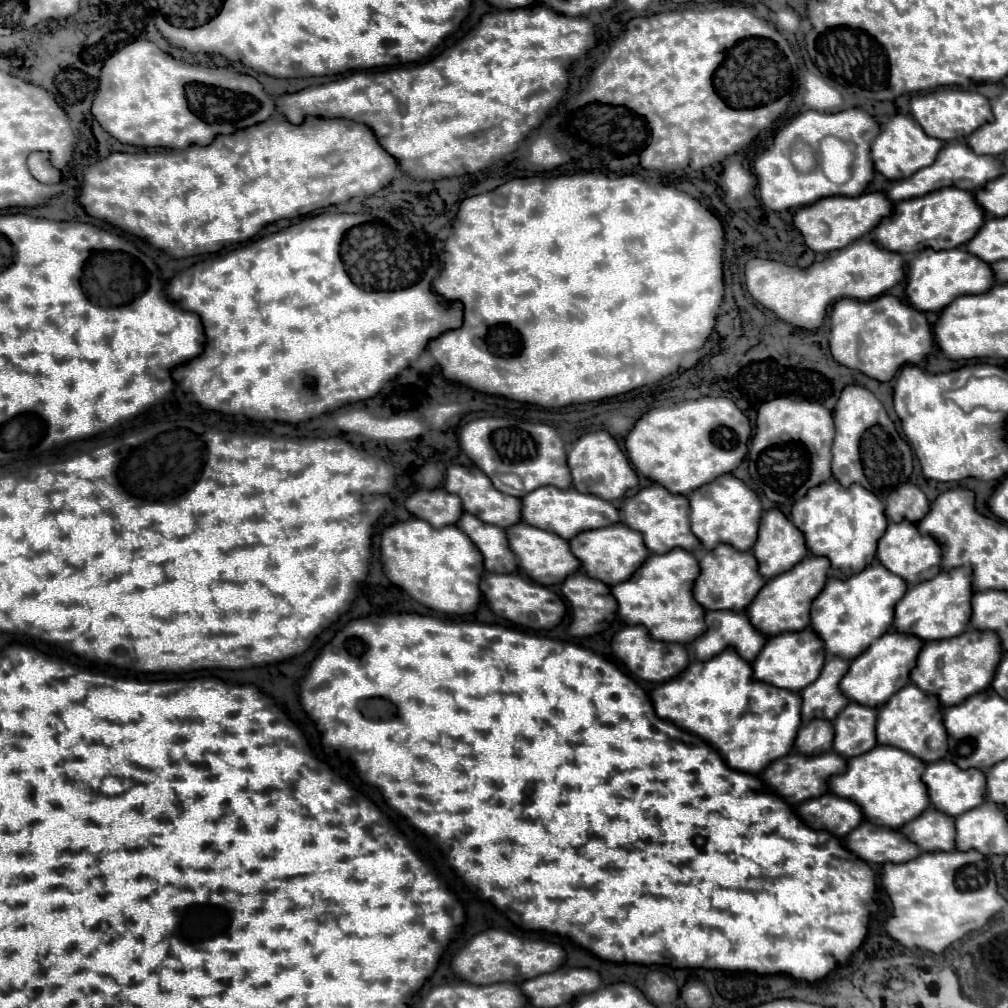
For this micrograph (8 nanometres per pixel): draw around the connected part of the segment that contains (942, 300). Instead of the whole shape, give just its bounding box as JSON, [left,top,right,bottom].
[905,248,993,312]

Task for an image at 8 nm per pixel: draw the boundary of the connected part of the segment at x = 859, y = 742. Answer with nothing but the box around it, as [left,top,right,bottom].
[833,702,875,758]

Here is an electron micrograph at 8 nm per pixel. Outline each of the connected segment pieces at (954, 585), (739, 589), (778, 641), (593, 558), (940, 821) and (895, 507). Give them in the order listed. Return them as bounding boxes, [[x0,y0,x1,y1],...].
[[893,568,971,642],[693,544,765,612],[753,628,825,692],[569,522,649,586],[899,808,955,852],[885,484,929,522]]

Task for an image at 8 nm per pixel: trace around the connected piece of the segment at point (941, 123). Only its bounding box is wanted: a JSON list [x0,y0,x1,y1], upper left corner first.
[911,87,991,142]

